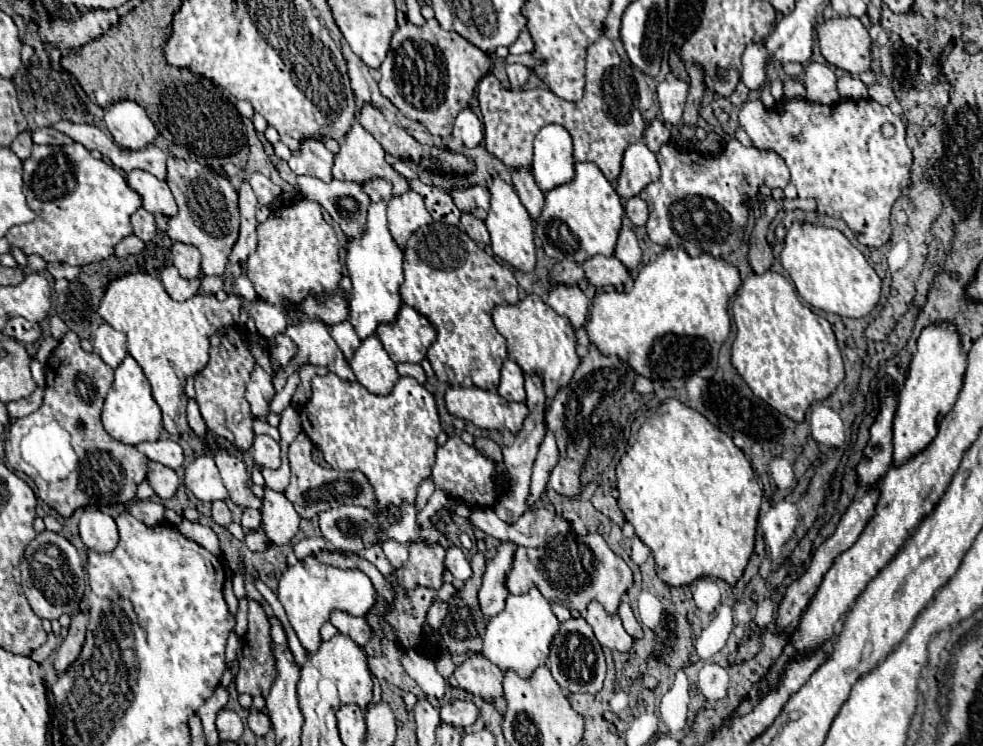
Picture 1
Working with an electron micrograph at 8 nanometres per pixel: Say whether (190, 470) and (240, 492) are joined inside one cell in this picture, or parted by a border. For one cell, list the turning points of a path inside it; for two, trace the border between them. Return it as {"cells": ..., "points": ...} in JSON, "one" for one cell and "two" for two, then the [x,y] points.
{"cells":"two","points":[[213,451],[215,463],[219,468],[220,476],[223,480],[223,485],[225,485],[227,491],[229,492],[229,498]]}

